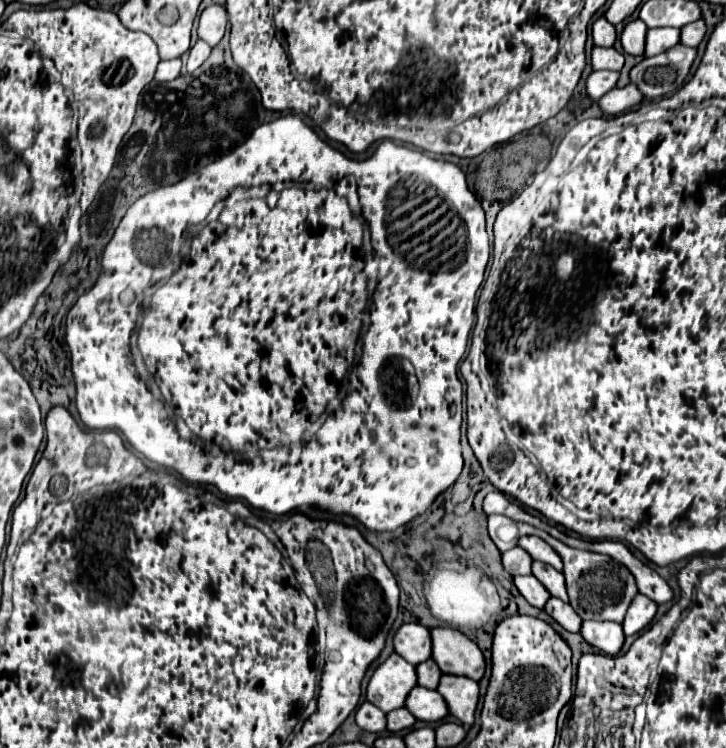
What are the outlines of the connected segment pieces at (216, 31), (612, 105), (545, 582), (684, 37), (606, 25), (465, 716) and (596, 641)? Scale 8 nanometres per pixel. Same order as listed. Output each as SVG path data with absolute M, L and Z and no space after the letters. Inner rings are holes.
M208 6L204 8L204 12L200 14L200 22L198 22L198 38L208 42L210 46L216 46L226 30L226 10L224 6Z
M628 84L624 88L614 88L608 94L604 94L602 100L598 100L598 106L604 114L616 116L616 114L622 114L622 112L630 110L632 106L640 104L642 100L644 100L644 96L640 94L640 90L634 84Z
M532 562L532 574L542 582L542 586L544 586L552 596L556 596L556 598L560 598L560 600L568 600L562 572L550 568L548 564Z
M696 20L696 22L690 22L680 28L680 42L684 46L696 48L700 44L700 40L704 38L704 34L706 34L706 24L702 20Z
M598 18L592 24L592 38L596 46L614 46L616 40L616 30L606 18Z
M442 674L438 692L444 696L448 710L452 716L456 716L466 728L474 722L474 712L478 704L478 682L468 680L466 676L454 676L454 674Z
M582 622L580 628L580 636L594 646L596 650L600 650L602 654L618 654L618 650L624 644L624 632L620 624L610 624L610 622Z

